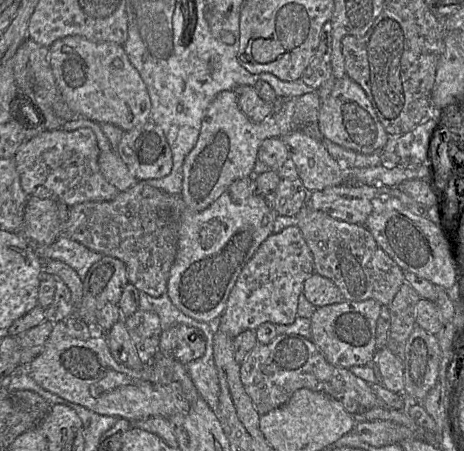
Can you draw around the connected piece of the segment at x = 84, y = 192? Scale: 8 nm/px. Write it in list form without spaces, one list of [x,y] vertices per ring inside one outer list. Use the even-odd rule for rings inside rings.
[[[57,129],[46,130],[23,142],[13,159],[21,187],[28,196],[32,196],[38,186],[43,186],[71,207],[89,201],[111,201],[119,194],[120,191],[100,172],[99,154],[96,136],[91,129]]]

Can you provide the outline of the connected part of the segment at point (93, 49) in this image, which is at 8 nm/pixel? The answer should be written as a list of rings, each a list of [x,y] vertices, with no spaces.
[[[67,36],[52,43],[48,52],[57,87],[76,116],[99,124],[110,123],[124,132],[150,121],[149,93],[123,45]]]

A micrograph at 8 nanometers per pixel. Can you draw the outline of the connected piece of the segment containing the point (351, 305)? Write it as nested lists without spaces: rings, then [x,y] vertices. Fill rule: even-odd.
[[[374,300],[346,301],[317,308],[311,320],[311,341],[337,368],[366,366],[377,352],[376,326],[382,305]]]

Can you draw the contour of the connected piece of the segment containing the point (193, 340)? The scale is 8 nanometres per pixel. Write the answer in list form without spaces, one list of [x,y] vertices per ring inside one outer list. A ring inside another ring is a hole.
[[[177,324],[160,334],[158,353],[183,365],[202,357],[205,349],[205,336],[195,327]]]

